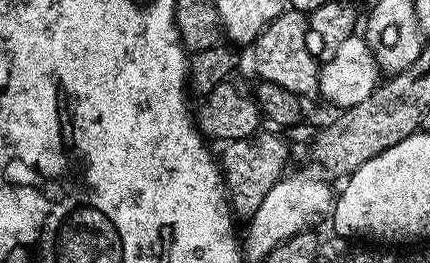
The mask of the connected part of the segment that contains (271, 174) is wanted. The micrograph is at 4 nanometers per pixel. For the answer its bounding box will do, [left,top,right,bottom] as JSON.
[220,129,291,221]

